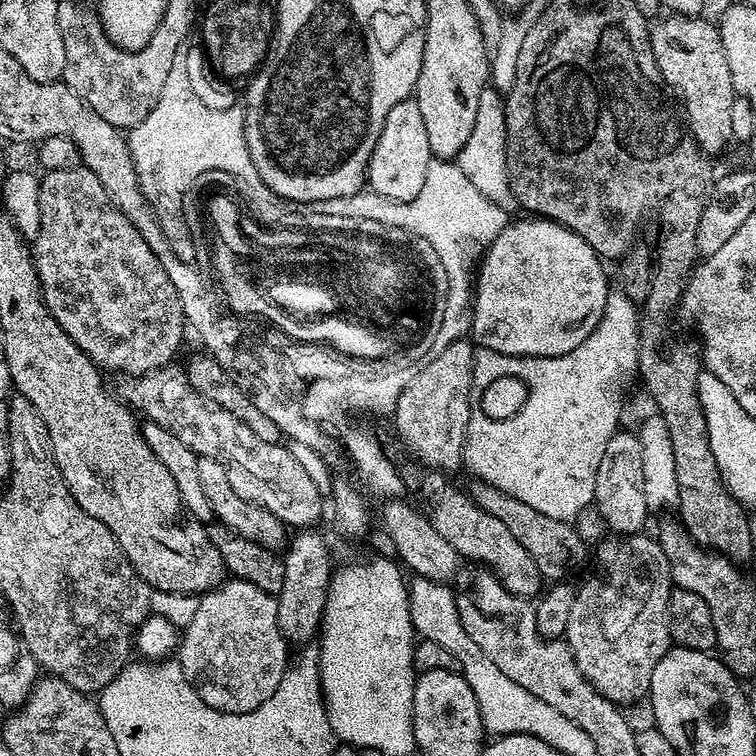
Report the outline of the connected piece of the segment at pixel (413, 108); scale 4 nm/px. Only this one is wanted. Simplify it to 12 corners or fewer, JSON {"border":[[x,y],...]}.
{"border":[[415,99],[386,114],[367,187],[418,198],[433,159]]}

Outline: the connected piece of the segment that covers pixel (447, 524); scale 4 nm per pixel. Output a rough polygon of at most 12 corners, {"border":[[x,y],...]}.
{"border":[[449,477],[420,480],[422,511],[465,561],[532,598],[534,558]]}

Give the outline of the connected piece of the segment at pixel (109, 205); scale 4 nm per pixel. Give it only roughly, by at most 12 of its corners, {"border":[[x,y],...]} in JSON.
{"border":[[83,166],[44,172],[44,305],[101,369],[171,365],[178,290]]}

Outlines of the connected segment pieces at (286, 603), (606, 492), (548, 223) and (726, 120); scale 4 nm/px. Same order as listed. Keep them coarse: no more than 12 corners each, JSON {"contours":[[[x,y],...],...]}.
{"contours":[[[297,531],[282,556],[280,632],[319,633],[334,571],[323,534]],[[610,438],[596,475],[594,508],[631,536],[648,520],[642,442]],[[547,218],[483,253],[473,341],[558,357],[610,299],[599,253]],[[699,15],[650,28],[654,62],[705,154],[733,139],[719,27]]]}

